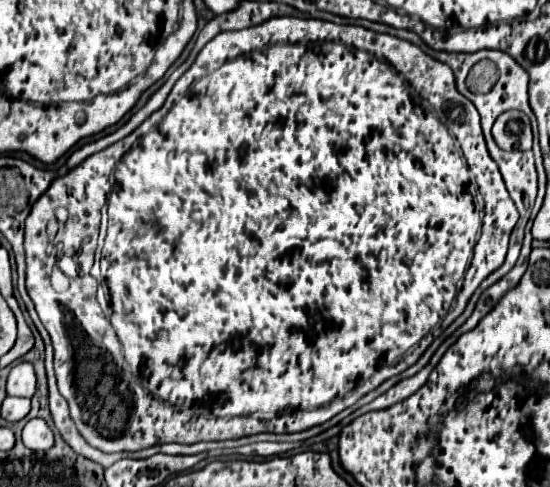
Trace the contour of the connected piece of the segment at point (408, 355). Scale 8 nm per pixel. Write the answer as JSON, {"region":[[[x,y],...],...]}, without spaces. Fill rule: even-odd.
{"region":[[[280,16],[248,30],[220,32],[202,48],[192,68],[176,82],[172,94],[158,112],[124,140],[86,158],[80,166],[50,184],[50,188],[36,200],[26,220],[26,288],[54,344],[58,390],[70,406],[70,416],[78,432],[90,446],[102,452],[136,452],[164,442],[196,444],[208,440],[238,440],[260,432],[302,432],[330,420],[364,394],[378,388],[390,376],[412,366],[426,350],[416,344],[438,322],[442,322],[456,294],[460,294],[460,300],[454,306],[454,318],[460,316],[478,284],[502,266],[508,238],[516,222],[518,210],[514,202],[510,202],[500,170],[488,154],[480,128],[480,114],[474,104],[456,90],[450,66],[430,58],[412,42],[390,34],[378,34],[362,26],[338,26],[324,20]],[[476,196],[482,198],[484,208],[480,208]],[[116,198],[120,198],[118,206],[114,204]],[[106,202],[110,222],[100,268],[108,287],[99,285],[96,296],[96,280],[84,264],[80,266],[78,276],[70,280],[70,288],[66,292],[56,292],[50,286],[50,268],[54,266],[54,260],[46,254],[48,236],[44,234],[46,222],[54,216],[52,210],[64,206],[70,218],[60,222],[60,230],[54,238],[64,242],[62,252],[72,248],[76,256],[82,256],[82,252],[84,256],[92,256],[92,248],[96,248],[98,240],[100,211]],[[464,276],[466,282],[462,284],[462,290],[458,290],[458,282]]]}

